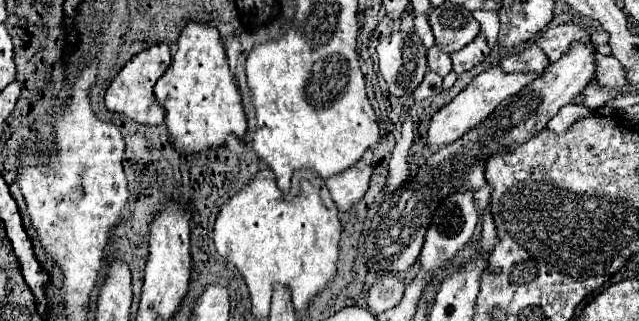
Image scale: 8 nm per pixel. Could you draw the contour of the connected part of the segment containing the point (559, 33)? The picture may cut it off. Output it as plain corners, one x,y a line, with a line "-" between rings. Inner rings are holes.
560,24
554,28
548,28
537,38
536,44
544,51
548,58
560,58
568,46
576,40
588,40
588,32
574,26
574,24

